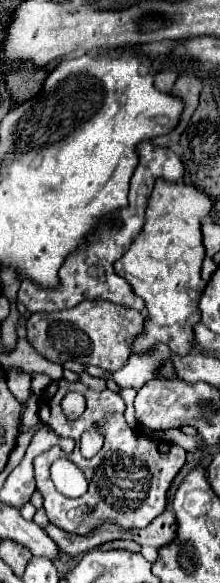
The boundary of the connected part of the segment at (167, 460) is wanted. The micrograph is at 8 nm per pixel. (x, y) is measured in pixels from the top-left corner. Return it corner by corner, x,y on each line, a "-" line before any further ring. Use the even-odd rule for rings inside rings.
65,379
51,381
49,387
41,393
39,417
59,437
73,437
75,441
79,441
79,435
87,427
95,425
95,419
107,419
107,423
105,423
105,445
93,459
83,459
79,453
79,447
75,447
75,451
71,455
65,455
59,445
51,447
49,451
41,453
35,459
37,489
45,497
45,511
47,511
49,521
53,525
57,525
59,529
73,533
73,535
87,535
89,531
93,531
95,527
99,527
101,523
107,523
107,521
121,525
125,529
143,529
155,517
159,517
165,511
167,491
171,487
171,481
185,463
185,449
179,445
161,441
161,439
147,437
139,431
133,431
127,425
127,421
123,419
123,411
125,411
125,403
123,403
121,395
117,395
109,389
93,391
81,381
79,383
69,383
-
69,391
79,391
87,397
87,409
75,421
69,421
61,409
61,399
-
61,457
67,457
69,461
77,463
81,467
81,471
85,473
87,483
89,483
89,489
85,495
81,495
77,499
69,499
69,497
57,493
57,489
51,481
51,475
49,475
49,467
53,461
57,461

